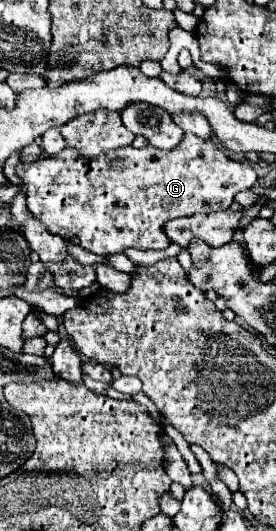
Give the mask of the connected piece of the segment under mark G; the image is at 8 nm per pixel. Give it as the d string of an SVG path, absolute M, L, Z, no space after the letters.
M187 132L181 140L181 144L177 148L173 148L173 152L161 152L159 148L153 148L151 144L143 146L143 148L133 148L133 146L125 146L125 148L117 148L115 152L111 154L101 154L101 156L81 156L75 148L65 148L61 150L57 156L43 156L39 158L37 162L29 162L29 164L17 164L17 174L19 178L23 180L23 184L27 186L27 208L29 212L33 212L33 216L37 216L47 228L49 232L61 236L61 238L73 238L77 236L83 244L83 248L87 252L93 252L93 254L101 254L101 256L109 256L109 254L123 254L125 248L139 248L139 250L165 250L171 242L169 240L163 240L163 226L177 218L177 216L193 216L193 214L209 214L209 212L217 212L217 210L227 210L235 198L237 192L243 192L243 190L249 190L253 184L255 184L255 170L249 166L249 164L243 164L243 162L237 162L237 160L231 160L215 142L213 138L211 140L201 140L197 136L193 136L191 132Z

